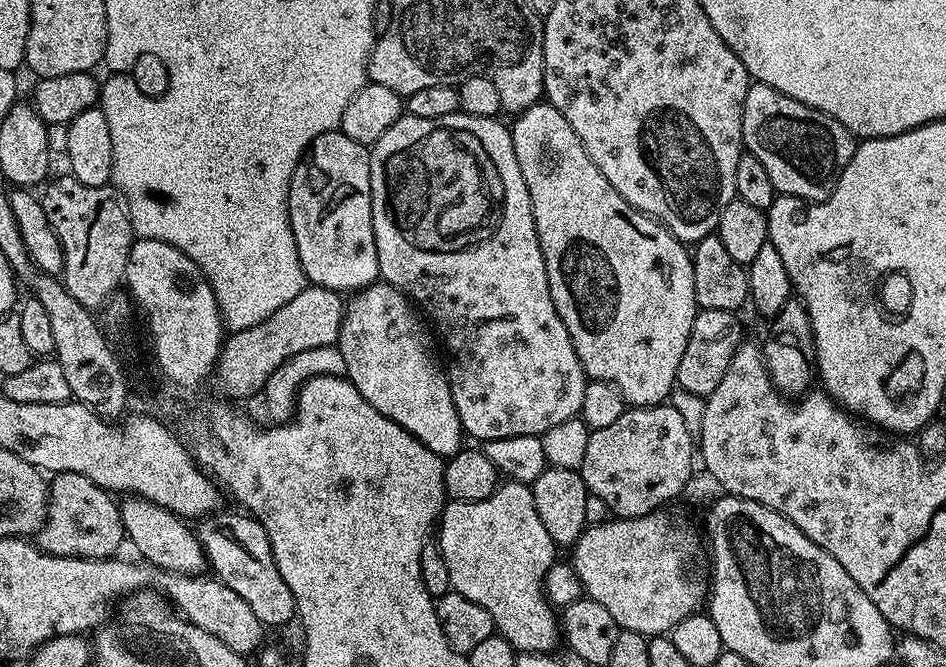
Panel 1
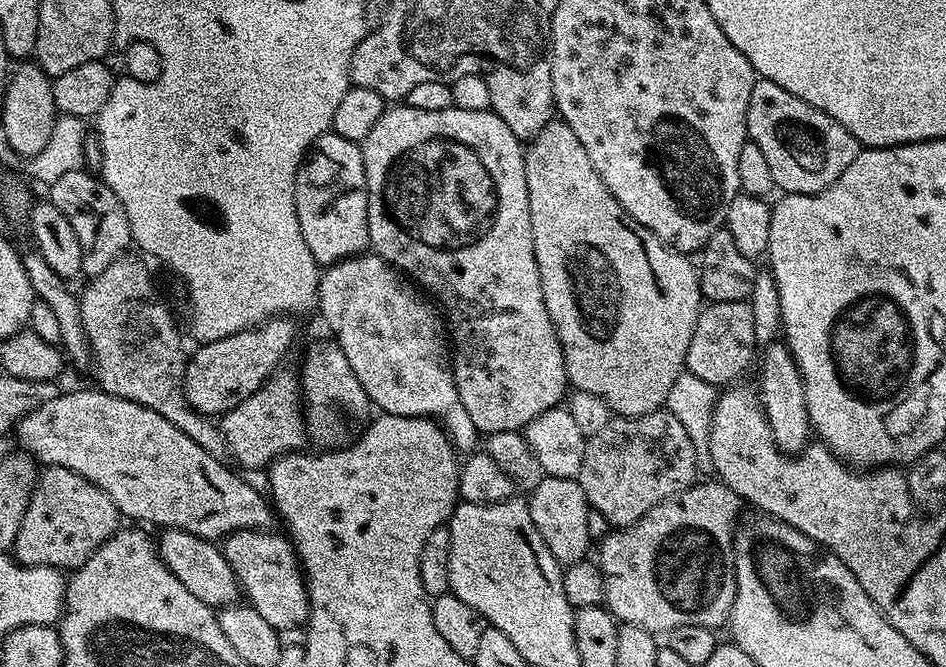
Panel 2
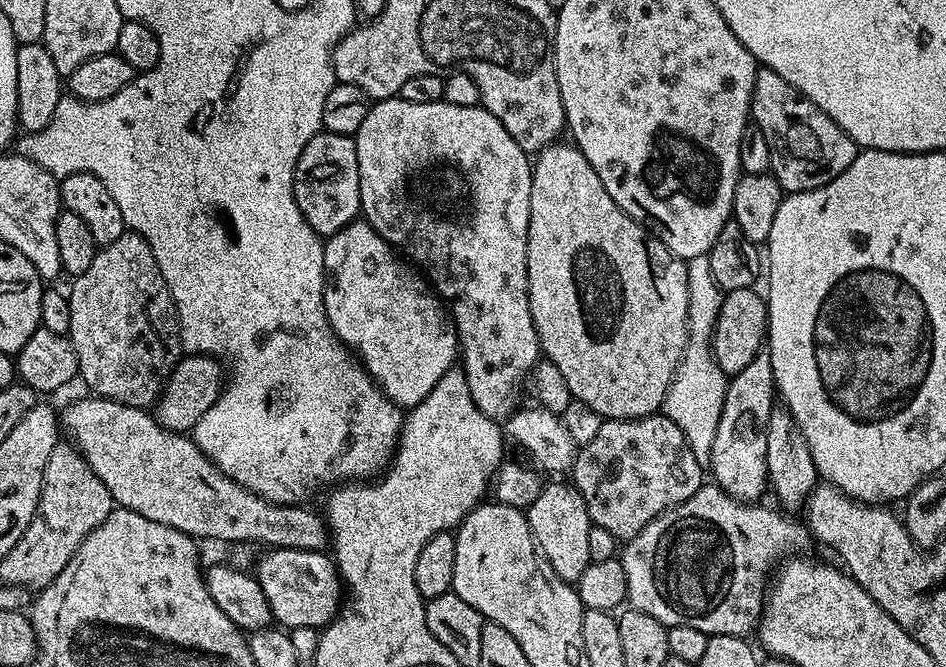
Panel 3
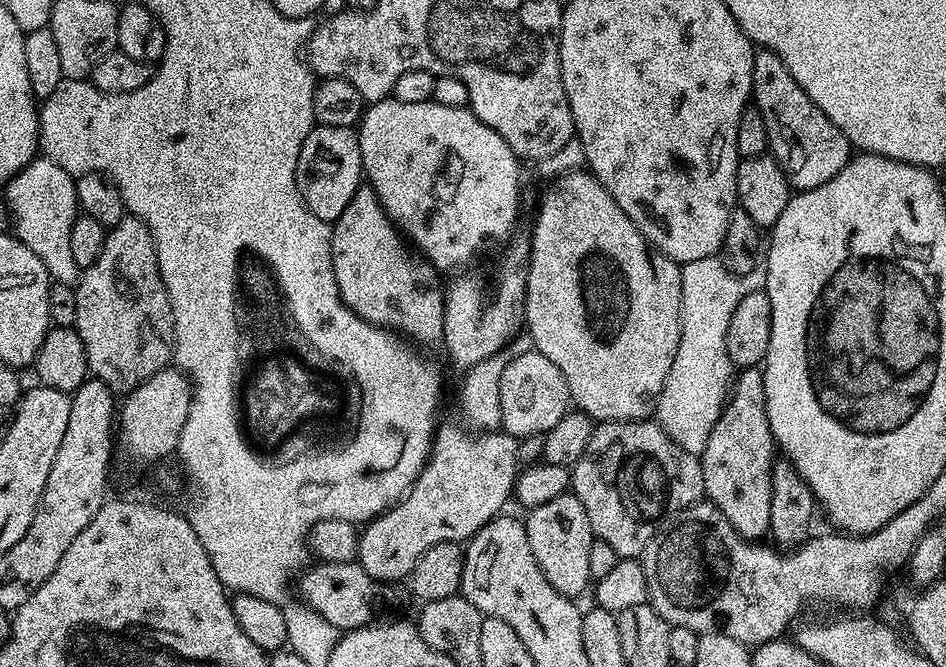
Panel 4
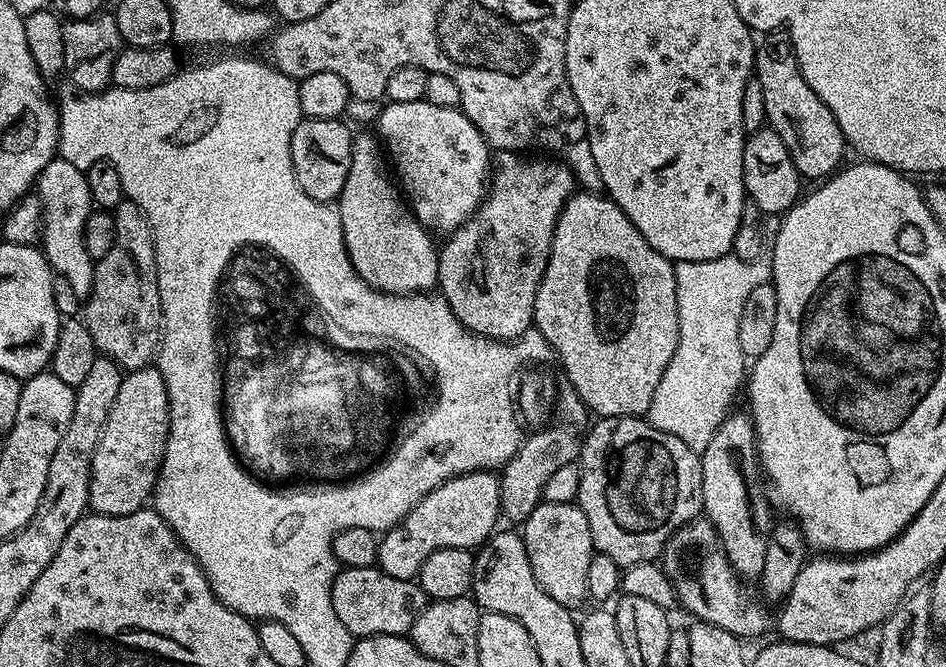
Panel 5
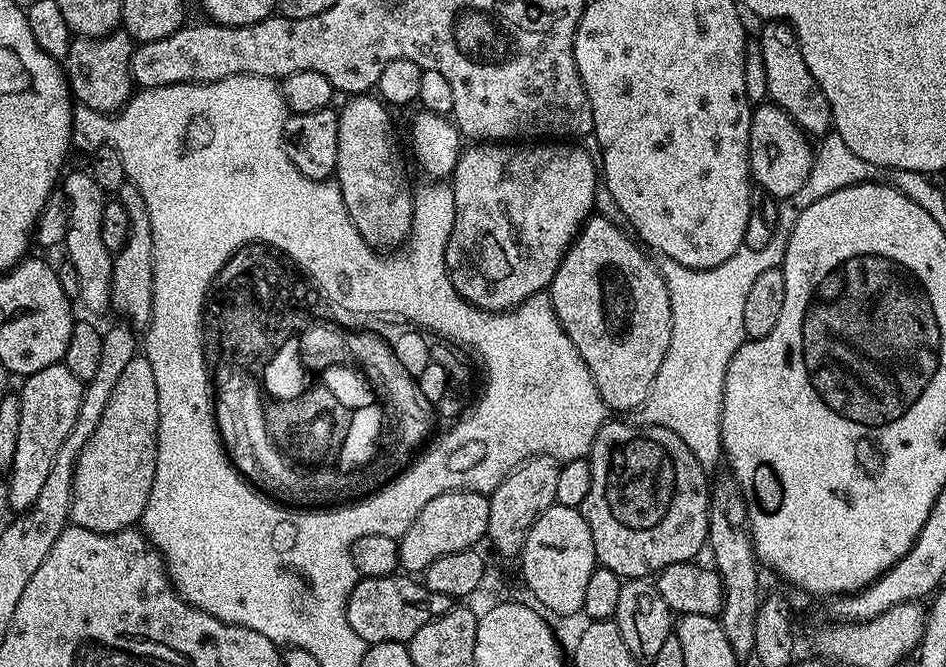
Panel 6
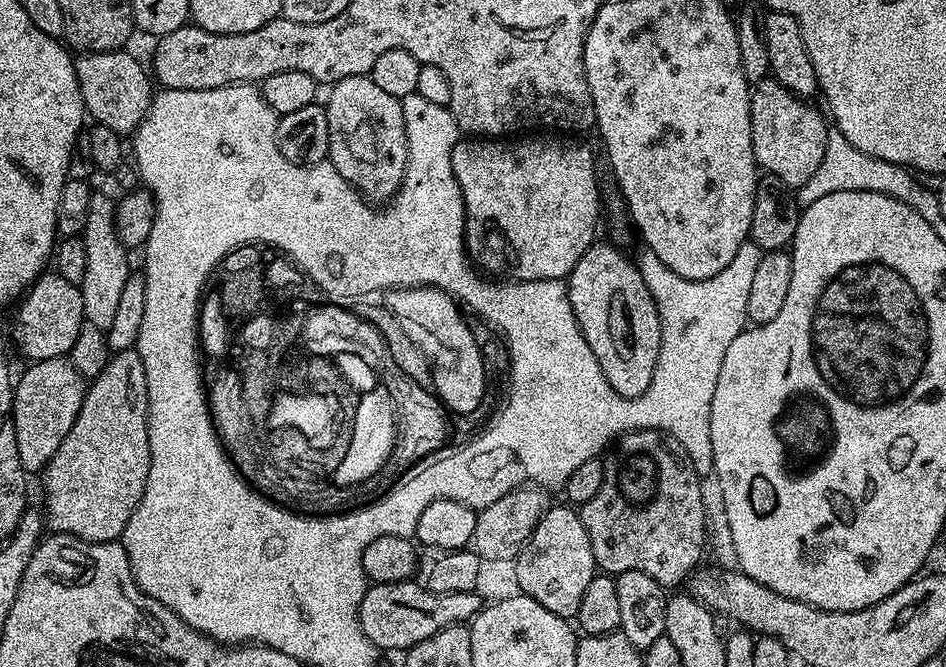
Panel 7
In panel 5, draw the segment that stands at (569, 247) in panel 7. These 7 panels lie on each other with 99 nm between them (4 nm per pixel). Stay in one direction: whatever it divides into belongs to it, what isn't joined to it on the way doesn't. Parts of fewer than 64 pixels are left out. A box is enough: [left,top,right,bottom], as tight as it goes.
[438,151,577,342]

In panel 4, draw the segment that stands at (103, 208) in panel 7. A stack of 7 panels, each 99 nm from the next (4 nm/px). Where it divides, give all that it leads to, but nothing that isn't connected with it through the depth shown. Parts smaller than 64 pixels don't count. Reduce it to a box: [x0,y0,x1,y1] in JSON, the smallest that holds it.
[3,158,81,285]

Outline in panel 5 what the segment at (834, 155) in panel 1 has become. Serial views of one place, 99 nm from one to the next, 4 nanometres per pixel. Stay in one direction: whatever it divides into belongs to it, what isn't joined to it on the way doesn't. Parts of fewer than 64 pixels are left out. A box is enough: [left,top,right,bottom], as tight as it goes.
[754,30,846,181]

